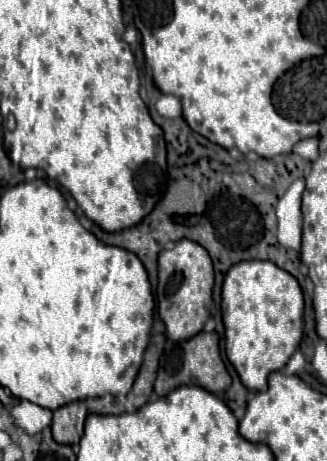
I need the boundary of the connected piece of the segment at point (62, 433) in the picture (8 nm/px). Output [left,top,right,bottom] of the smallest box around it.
[53,401,87,445]

